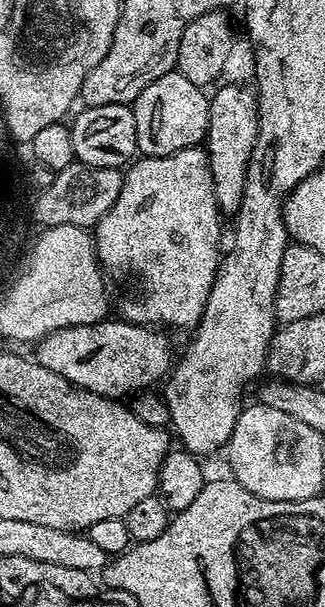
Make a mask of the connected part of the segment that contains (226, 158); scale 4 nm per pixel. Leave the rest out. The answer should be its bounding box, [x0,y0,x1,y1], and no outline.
[203,86,257,216]

